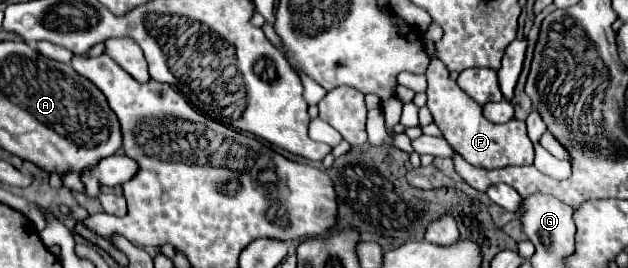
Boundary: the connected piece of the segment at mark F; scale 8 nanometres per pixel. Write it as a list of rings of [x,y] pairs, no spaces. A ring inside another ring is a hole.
[[[432,58],[430,60],[430,66],[426,70],[426,78],[428,78],[428,90],[426,90],[426,96],[428,96],[428,110],[434,118],[434,124],[442,130],[446,142],[464,158],[468,160],[470,164],[476,164],[480,168],[502,168],[502,166],[524,166],[524,164],[532,164],[534,160],[534,146],[526,134],[526,122],[522,120],[516,120],[512,118],[510,122],[506,124],[492,124],[488,122],[484,116],[482,116],[482,106],[476,104],[466,92],[460,92],[460,86],[448,78],[448,68],[444,66],[442,60],[438,58]]]

